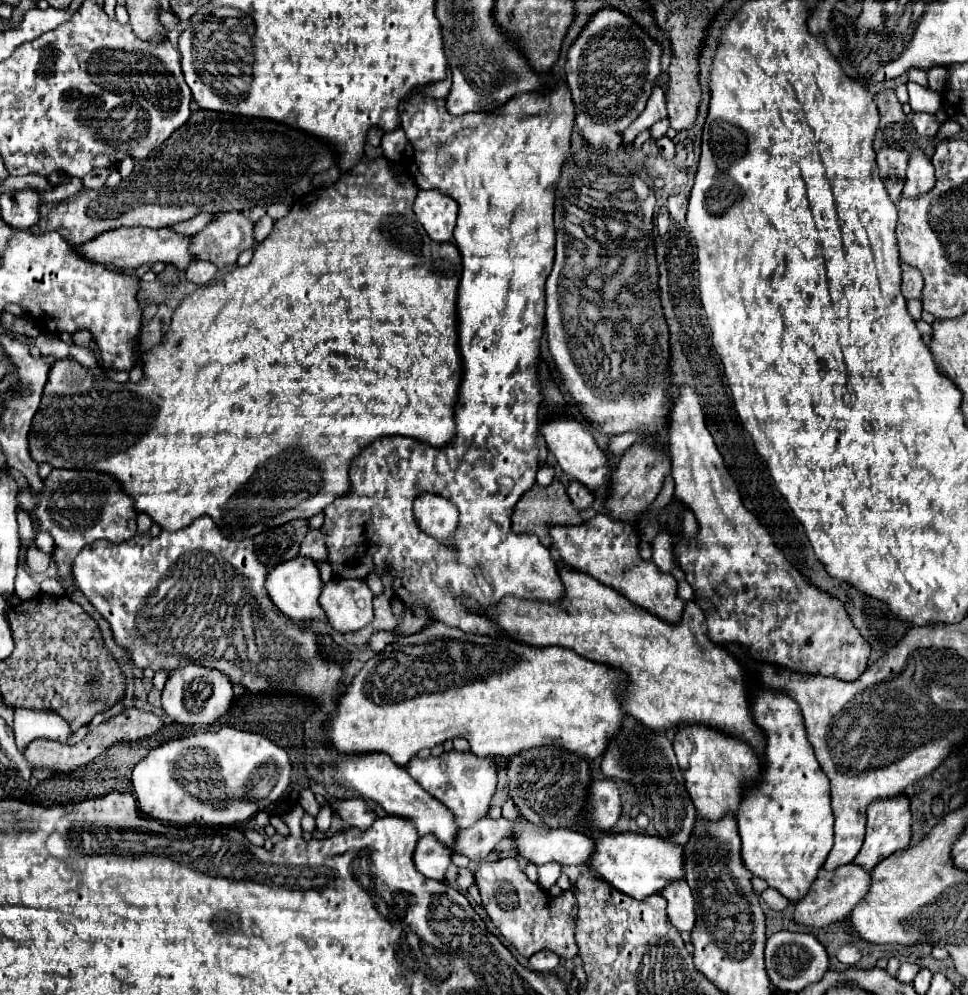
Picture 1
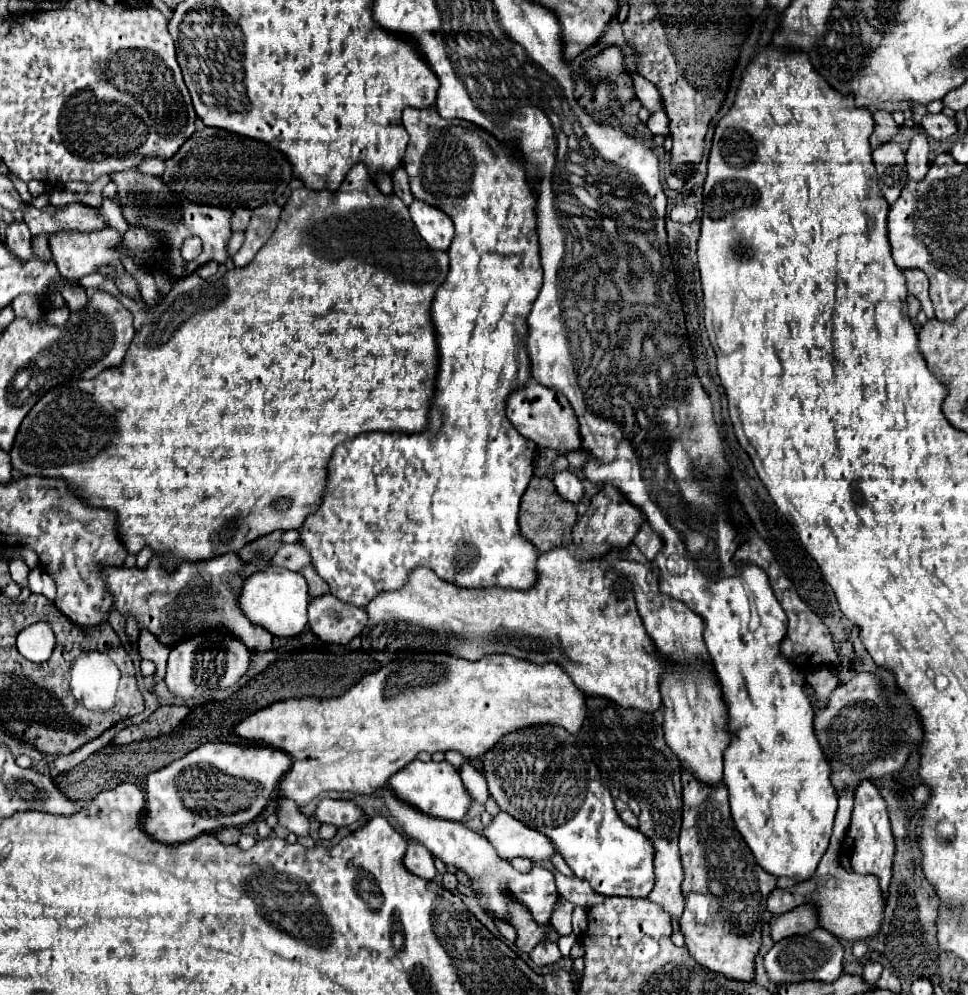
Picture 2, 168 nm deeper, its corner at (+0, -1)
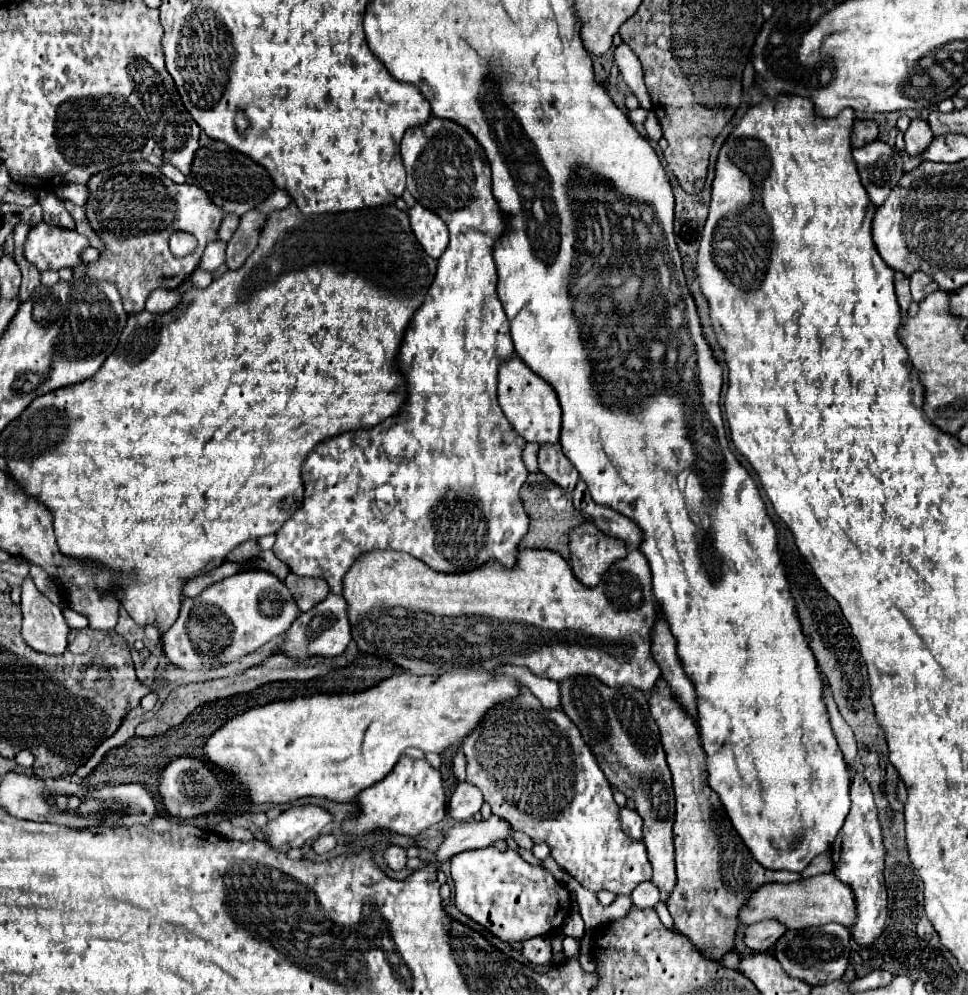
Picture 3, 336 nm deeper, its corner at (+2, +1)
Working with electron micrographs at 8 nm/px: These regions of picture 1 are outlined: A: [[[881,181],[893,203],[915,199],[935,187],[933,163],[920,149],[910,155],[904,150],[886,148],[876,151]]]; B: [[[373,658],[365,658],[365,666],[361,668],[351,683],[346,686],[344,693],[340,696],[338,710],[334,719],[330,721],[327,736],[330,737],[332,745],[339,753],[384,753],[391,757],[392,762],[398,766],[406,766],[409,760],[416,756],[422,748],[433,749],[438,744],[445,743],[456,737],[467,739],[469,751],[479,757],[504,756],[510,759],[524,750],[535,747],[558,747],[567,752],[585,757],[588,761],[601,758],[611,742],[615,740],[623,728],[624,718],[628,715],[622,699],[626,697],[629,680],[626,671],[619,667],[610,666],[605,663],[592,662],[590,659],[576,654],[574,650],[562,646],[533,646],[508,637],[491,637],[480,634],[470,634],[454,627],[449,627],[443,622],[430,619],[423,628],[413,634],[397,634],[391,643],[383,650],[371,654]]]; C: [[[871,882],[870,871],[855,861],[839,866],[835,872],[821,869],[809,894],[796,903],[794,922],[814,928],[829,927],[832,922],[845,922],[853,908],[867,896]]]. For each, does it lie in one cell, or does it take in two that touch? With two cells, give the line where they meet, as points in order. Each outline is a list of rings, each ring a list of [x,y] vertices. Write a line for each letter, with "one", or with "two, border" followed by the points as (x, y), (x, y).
A: two, border (910, 155), (904, 177), (900, 198)
B: one
C: one

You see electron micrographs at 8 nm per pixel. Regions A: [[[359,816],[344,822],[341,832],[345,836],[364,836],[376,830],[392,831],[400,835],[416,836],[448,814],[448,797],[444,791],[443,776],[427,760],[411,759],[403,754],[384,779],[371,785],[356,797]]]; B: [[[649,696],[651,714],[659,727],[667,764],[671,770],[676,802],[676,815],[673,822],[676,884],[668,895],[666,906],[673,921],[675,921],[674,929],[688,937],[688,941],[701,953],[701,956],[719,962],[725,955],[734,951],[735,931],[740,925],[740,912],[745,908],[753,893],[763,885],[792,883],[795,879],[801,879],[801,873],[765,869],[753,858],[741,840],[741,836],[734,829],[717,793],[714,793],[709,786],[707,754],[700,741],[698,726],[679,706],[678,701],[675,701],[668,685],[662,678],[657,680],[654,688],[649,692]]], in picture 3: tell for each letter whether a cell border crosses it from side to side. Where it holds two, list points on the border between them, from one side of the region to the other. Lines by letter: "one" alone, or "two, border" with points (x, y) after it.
A: one
B: one

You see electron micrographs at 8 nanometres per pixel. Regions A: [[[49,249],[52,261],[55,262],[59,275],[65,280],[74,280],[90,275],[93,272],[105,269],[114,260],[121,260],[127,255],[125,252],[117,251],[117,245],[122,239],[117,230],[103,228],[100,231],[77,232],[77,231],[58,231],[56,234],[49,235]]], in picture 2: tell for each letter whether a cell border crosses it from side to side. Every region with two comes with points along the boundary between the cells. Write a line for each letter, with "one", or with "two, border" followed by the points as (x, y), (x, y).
A: one

